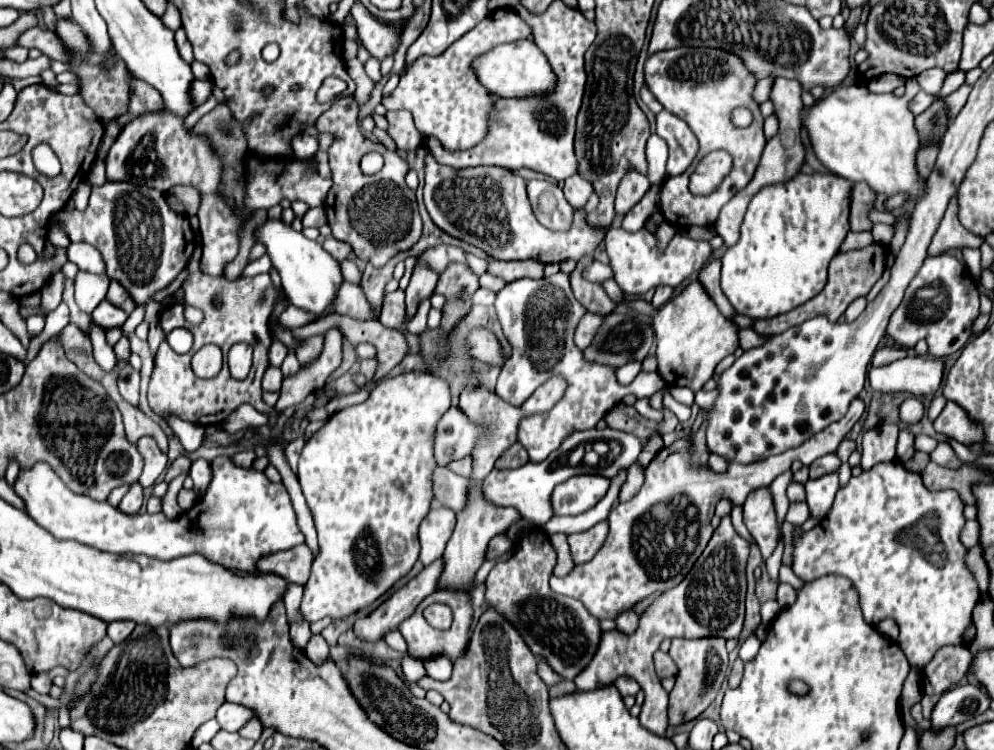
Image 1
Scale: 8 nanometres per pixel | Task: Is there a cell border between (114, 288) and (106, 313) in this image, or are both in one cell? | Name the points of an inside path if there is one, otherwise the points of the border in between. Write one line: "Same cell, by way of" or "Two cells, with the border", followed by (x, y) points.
Two cells, with the border (105, 299), (107, 300), (107, 302), (113, 304), (113, 306), (121, 308), (121, 310), (123, 312), (126, 312), (128, 315)

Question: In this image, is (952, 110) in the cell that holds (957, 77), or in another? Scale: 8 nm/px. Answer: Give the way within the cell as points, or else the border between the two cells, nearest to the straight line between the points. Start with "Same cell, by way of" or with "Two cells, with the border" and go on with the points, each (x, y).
Two cells, with the border (942, 97), (952, 94), (953, 92), (955, 92), (955, 90), (958, 90), (965, 83)

